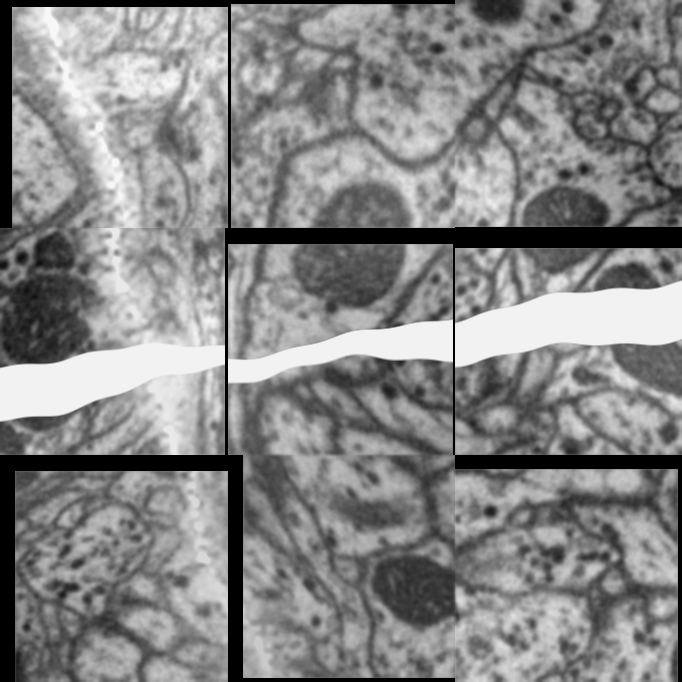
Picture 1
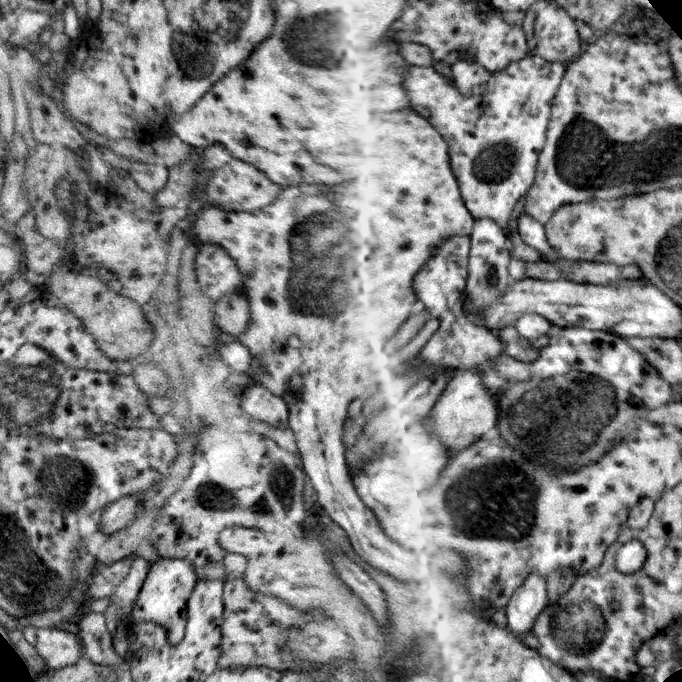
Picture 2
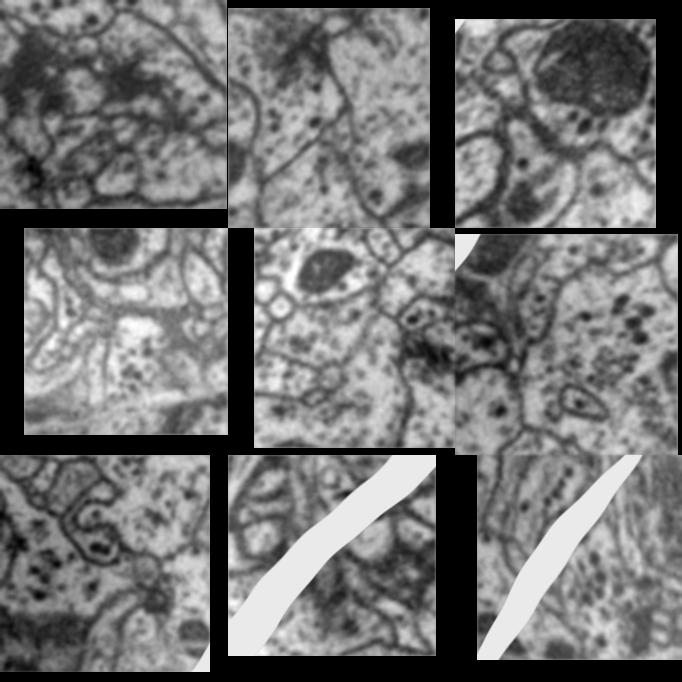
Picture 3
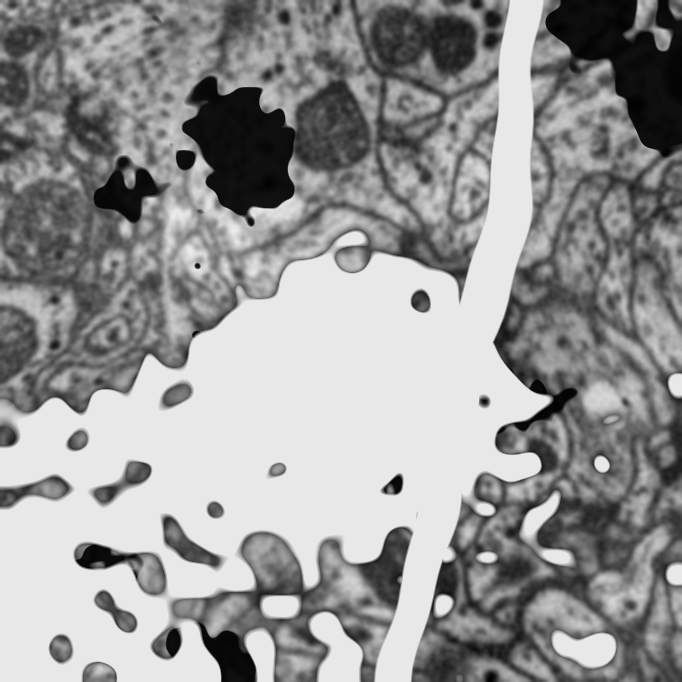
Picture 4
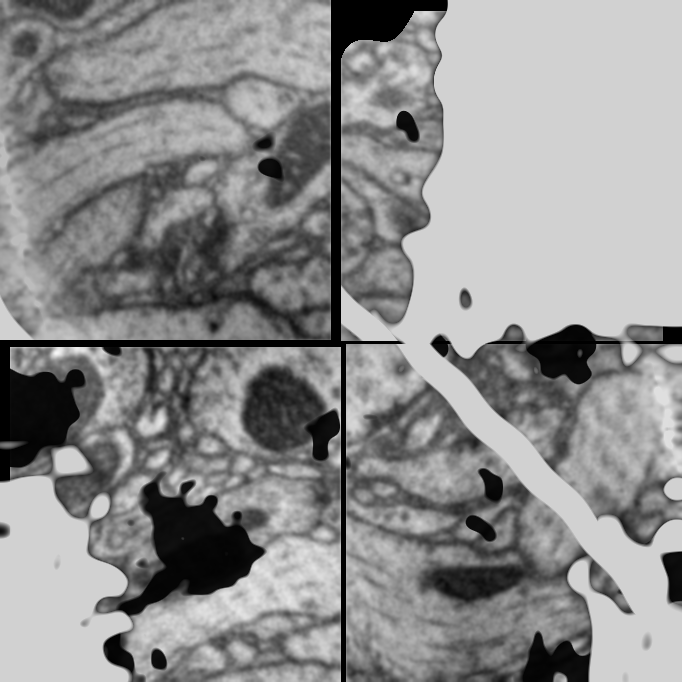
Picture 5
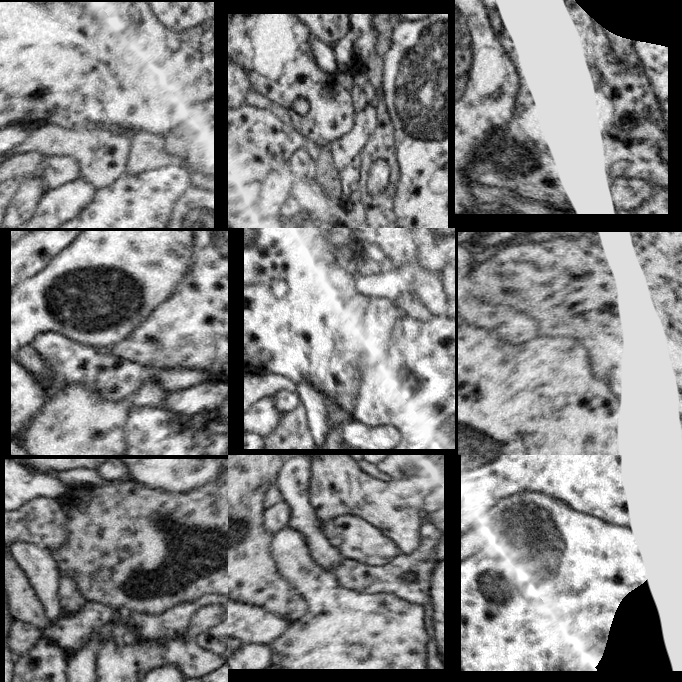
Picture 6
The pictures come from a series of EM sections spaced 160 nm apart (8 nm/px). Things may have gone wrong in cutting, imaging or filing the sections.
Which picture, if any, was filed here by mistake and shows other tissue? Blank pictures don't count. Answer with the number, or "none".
5

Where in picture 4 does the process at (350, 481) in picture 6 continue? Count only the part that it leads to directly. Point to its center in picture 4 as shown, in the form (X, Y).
(426, 175)

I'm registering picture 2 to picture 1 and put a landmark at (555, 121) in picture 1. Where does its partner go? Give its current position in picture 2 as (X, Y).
(441, 78)

